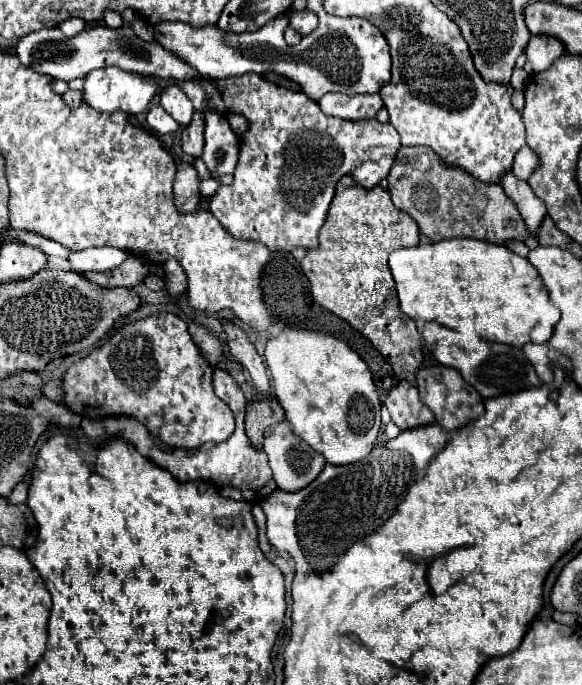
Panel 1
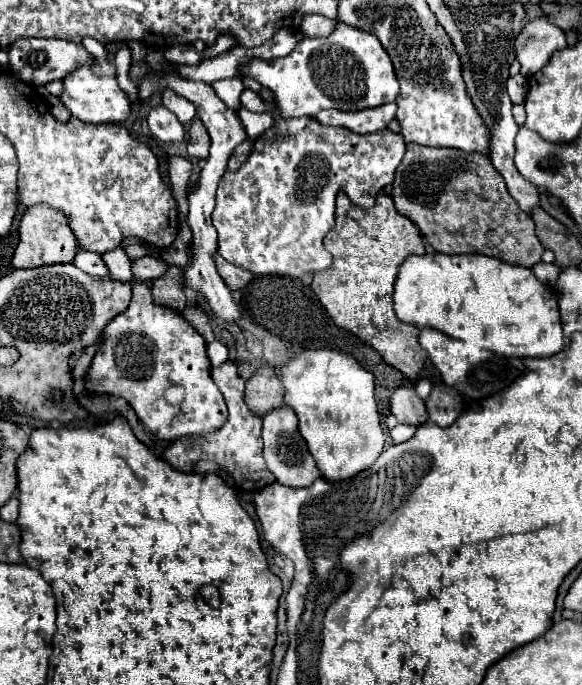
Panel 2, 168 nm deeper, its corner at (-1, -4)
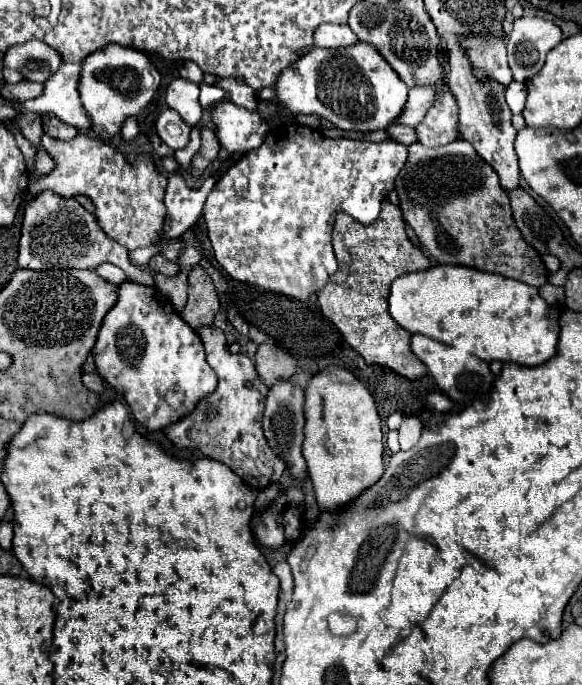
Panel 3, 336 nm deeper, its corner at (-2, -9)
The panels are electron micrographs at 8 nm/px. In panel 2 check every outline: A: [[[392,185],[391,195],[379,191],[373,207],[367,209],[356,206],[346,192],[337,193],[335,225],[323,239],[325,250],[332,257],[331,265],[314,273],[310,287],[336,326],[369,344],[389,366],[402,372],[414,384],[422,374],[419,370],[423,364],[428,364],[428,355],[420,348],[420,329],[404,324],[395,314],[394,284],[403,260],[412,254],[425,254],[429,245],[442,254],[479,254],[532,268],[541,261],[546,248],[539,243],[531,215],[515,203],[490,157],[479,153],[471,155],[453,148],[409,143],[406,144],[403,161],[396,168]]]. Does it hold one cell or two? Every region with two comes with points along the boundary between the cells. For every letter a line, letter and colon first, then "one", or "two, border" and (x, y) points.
A: two, border (390, 195), (394, 207), (419, 230), (421, 238), (427, 244)

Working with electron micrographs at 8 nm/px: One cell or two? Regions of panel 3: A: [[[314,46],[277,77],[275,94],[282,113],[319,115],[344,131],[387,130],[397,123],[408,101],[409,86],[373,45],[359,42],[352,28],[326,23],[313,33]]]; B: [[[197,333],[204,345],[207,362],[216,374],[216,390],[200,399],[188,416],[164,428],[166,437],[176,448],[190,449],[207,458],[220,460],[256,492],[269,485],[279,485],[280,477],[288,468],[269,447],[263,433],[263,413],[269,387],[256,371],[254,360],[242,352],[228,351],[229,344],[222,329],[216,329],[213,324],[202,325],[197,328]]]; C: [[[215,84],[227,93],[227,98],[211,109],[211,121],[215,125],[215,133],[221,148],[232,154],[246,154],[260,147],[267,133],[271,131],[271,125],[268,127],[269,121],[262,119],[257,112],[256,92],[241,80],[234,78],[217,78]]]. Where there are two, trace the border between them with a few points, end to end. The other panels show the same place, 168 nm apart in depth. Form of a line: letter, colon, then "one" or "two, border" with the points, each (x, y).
A: two, border (358, 41), (347, 46), (333, 48), (314, 46)
B: one
C: two, border (226, 99), (245, 108), (256, 110)

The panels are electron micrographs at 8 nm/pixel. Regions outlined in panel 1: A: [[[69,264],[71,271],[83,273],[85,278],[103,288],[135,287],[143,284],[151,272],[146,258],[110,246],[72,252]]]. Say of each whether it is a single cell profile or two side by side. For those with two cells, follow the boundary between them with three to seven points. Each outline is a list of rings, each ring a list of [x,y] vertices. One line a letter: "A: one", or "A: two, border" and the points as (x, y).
A: two, border (129, 256), (109, 270), (88, 270), (83, 273)

